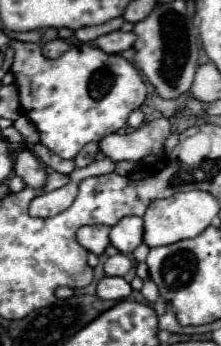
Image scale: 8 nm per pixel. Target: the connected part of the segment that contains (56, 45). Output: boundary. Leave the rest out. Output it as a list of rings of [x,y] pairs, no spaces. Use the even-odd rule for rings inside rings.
[[[56,38],[56,40],[46,42],[46,44],[42,46],[42,52],[44,52],[44,56],[48,56],[48,58],[58,58],[58,56],[62,56],[66,50],[70,50],[70,48],[72,48],[70,42]]]

